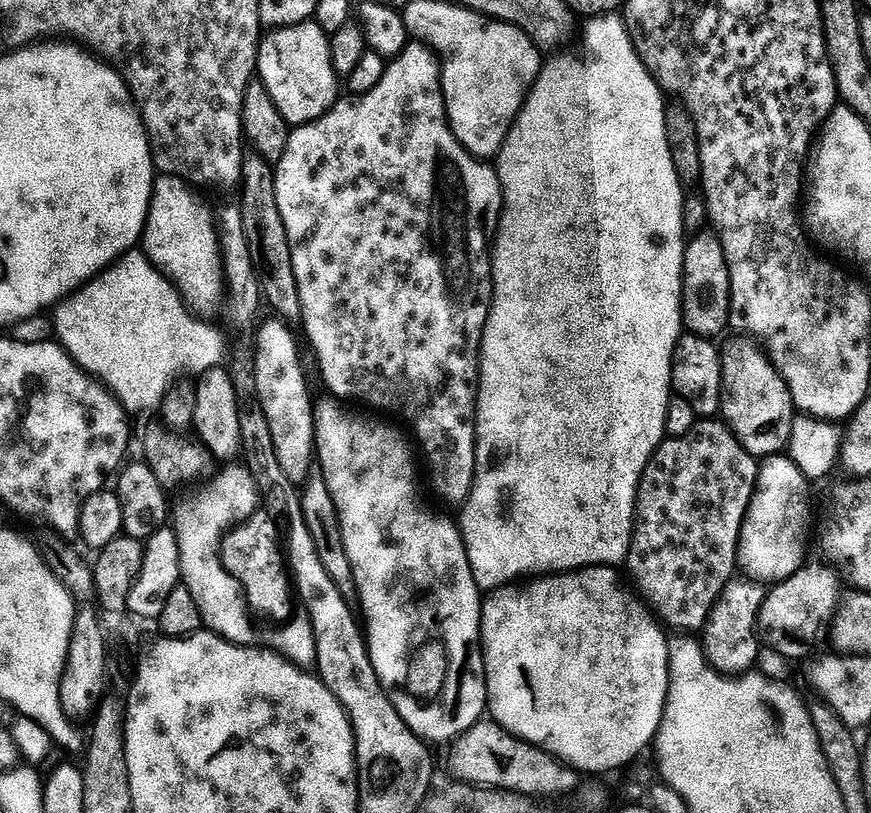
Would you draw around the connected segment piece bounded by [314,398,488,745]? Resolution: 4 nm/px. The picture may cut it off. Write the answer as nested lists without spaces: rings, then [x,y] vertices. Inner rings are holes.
[[[317,399],[314,404],[315,455],[318,457],[319,475],[323,477],[325,486],[330,492],[330,498],[333,499],[334,506],[337,508],[341,540],[345,544],[345,553],[349,556],[350,566],[353,568],[353,576],[350,580],[353,585],[356,584],[354,592],[359,597],[359,607],[362,611],[364,610],[364,616],[368,619],[366,643],[372,665],[378,674],[380,685],[384,687],[384,693],[394,706],[394,710],[398,710],[398,714],[404,719],[408,729],[425,742],[431,742],[433,745],[434,743],[447,745],[466,730],[480,723],[488,708],[488,687],[484,681],[484,653],[480,642],[482,590],[474,582],[474,574],[470,570],[468,561],[468,551],[464,545],[464,536],[453,517],[451,520],[448,516],[439,516],[420,501],[420,484],[416,481],[416,456],[412,453],[413,441],[411,439],[408,441],[394,425],[387,424],[384,420],[375,420],[372,416],[351,412],[348,409],[351,407],[345,406],[339,399],[327,399],[320,401]]]

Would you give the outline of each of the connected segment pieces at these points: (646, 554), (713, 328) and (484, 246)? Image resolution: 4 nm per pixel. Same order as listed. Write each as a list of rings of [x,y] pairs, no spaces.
[[[697,419],[694,428],[682,437],[666,438],[656,448],[656,453],[650,458],[646,470],[640,479],[640,485],[636,491],[636,518],[632,530],[632,542],[628,546],[628,559],[626,568],[632,571],[632,576],[636,579],[635,591],[642,597],[643,603],[669,629],[679,630],[684,634],[696,634],[703,629],[708,616],[712,613],[712,608],[716,604],[716,599],[724,593],[724,588],[737,575],[738,565],[736,562],[736,550],[740,545],[740,531],[744,525],[744,519],[748,513],[748,507],[752,501],[752,496],[756,493],[756,480],[760,476],[760,464],[757,457],[751,456],[746,449],[736,440],[732,432],[719,419]]]
[[[718,242],[711,243],[689,243],[684,249],[684,281],[682,282],[680,315],[683,331],[687,335],[715,341],[716,336],[723,337],[729,331],[729,329],[727,330],[728,316],[730,320],[733,311],[730,270],[726,256]]]
[[[412,42],[412,43],[409,43],[409,45],[408,45],[408,47],[407,47],[407,48],[405,48],[405,49],[404,49],[404,53],[402,53],[402,54],[401,54],[401,56],[397,56],[397,57],[396,57],[396,59],[395,59],[395,60],[393,60],[393,61],[391,61],[391,63],[389,63],[389,64],[388,64],[388,65],[387,65],[387,67],[385,67],[385,70],[384,70],[384,77],[383,77],[383,78],[382,78],[382,82],[378,82],[378,86],[374,86],[374,90],[370,90],[370,91],[369,91],[369,92],[367,92],[367,93],[366,93],[366,94],[365,94],[365,95],[364,95],[364,96],[362,96],[362,97],[359,97],[359,98],[356,98],[356,99],[352,99],[352,98],[347,98],[347,99],[348,99],[348,100],[344,100],[344,98],[340,98],[340,99],[337,99],[337,101],[336,101],[336,103],[335,103],[335,104],[333,104],[333,105],[332,105],[332,108],[331,108],[331,109],[330,109],[330,111],[328,111],[328,113],[327,113],[327,114],[326,114],[326,115],[324,115],[324,117],[323,117],[323,118],[321,118],[321,120],[315,120],[315,121],[314,121],[314,122],[310,122],[310,123],[309,123],[309,124],[301,124],[301,125],[299,125],[299,126],[296,126],[296,127],[293,127],[293,128],[292,128],[292,129],[291,129],[291,131],[289,131],[289,134],[288,134],[288,141],[287,141],[287,142],[286,142],[286,154],[282,154],[282,158],[281,158],[281,159],[280,159],[280,161],[279,161],[279,162],[278,162],[278,163],[276,163],[276,164],[275,164],[275,166],[274,166],[274,169],[275,169],[275,175],[276,175],[276,188],[277,188],[277,200],[278,200],[278,209],[279,209],[279,213],[280,213],[280,214],[282,214],[282,222],[284,222],[284,223],[285,223],[285,226],[286,226],[286,230],[287,230],[287,231],[288,231],[288,236],[289,236],[289,244],[290,244],[290,246],[291,246],[291,247],[292,247],[292,256],[293,256],[293,270],[294,270],[294,278],[295,278],[295,279],[296,279],[296,280],[297,280],[297,288],[298,288],[298,298],[300,298],[300,299],[301,299],[301,318],[302,318],[302,329],[303,329],[303,328],[304,328],[304,332],[305,332],[305,334],[306,334],[306,335],[308,335],[308,340],[309,340],[309,342],[310,342],[310,343],[312,343],[312,352],[313,352],[313,354],[314,354],[314,355],[316,355],[316,360],[317,360],[317,362],[318,362],[318,363],[320,363],[320,376],[321,376],[321,378],[322,378],[322,379],[324,379],[324,384],[325,384],[325,386],[326,386],[326,387],[328,387],[328,388],[329,388],[329,390],[330,390],[330,391],[332,391],[332,392],[329,392],[329,393],[331,393],[331,395],[332,395],[332,396],[333,396],[333,397],[336,397],[336,398],[339,398],[339,399],[340,399],[340,400],[341,400],[341,401],[344,401],[344,402],[352,402],[352,401],[348,401],[348,400],[361,400],[361,402],[362,402],[362,403],[364,403],[364,404],[369,404],[369,406],[370,406],[370,407],[372,407],[372,408],[381,408],[381,410],[382,410],[382,411],[384,411],[384,412],[393,412],[393,414],[394,414],[394,415],[396,415],[396,416],[401,416],[401,418],[402,418],[402,419],[404,419],[404,420],[405,420],[405,422],[406,422],[406,423],[408,423],[408,424],[409,424],[409,426],[410,426],[410,427],[412,427],[412,428],[413,428],[413,430],[414,430],[414,431],[416,431],[416,436],[417,436],[417,437],[416,437],[416,436],[415,436],[415,439],[416,439],[416,440],[417,440],[417,441],[418,441],[418,444],[419,444],[419,440],[418,440],[418,439],[420,439],[420,444],[421,444],[421,446],[422,446],[422,447],[424,447],[424,456],[425,456],[425,458],[426,458],[426,459],[428,459],[428,468],[429,468],[429,470],[430,470],[430,471],[432,471],[432,484],[433,484],[433,486],[434,486],[434,487],[436,487],[436,492],[437,492],[437,494],[438,494],[438,495],[440,495],[440,496],[441,496],[441,498],[442,498],[442,499],[444,499],[444,500],[449,500],[449,502],[450,502],[450,503],[452,503],[452,504],[456,504],[456,506],[460,506],[460,505],[463,505],[463,503],[464,503],[464,501],[465,501],[465,500],[467,500],[467,498],[468,498],[468,495],[469,495],[469,494],[470,494],[470,490],[471,490],[471,489],[472,489],[472,483],[473,483],[473,482],[474,482],[474,478],[475,478],[475,477],[476,477],[476,397],[477,397],[477,396],[479,396],[479,395],[480,395],[480,343],[481,343],[481,342],[482,342],[482,338],[483,338],[483,337],[484,337],[484,327],[485,327],[485,326],[486,326],[486,318],[487,318],[487,317],[488,317],[488,312],[489,312],[489,310],[491,310],[491,309],[492,309],[492,253],[491,253],[491,251],[490,251],[490,241],[491,241],[491,240],[492,240],[492,239],[493,239],[493,236],[494,236],[494,233],[495,233],[495,231],[496,231],[496,229],[497,229],[497,227],[498,227],[498,225],[499,225],[499,223],[500,223],[500,214],[501,214],[501,211],[502,211],[502,209],[503,209],[503,207],[504,207],[504,191],[503,191],[503,190],[501,190],[501,189],[500,189],[500,174],[499,174],[499,171],[497,171],[497,169],[496,169],[496,168],[495,168],[495,167],[493,167],[493,165],[492,165],[492,164],[491,164],[491,163],[488,163],[488,162],[485,162],[485,161],[482,161],[482,160],[477,160],[477,159],[476,159],[476,157],[475,157],[475,156],[471,156],[471,155],[470,155],[470,154],[469,154],[469,152],[467,152],[467,150],[465,150],[465,148],[463,148],[463,147],[462,147],[462,145],[461,145],[461,144],[460,144],[460,143],[459,143],[459,142],[458,142],[458,138],[457,138],[457,137],[456,137],[456,135],[454,135],[454,133],[453,133],[453,132],[452,132],[452,127],[450,127],[450,125],[448,125],[448,111],[447,111],[447,110],[446,110],[446,106],[445,106],[445,105],[444,105],[444,81],[443,81],[443,79],[442,79],[442,64],[441,64],[441,61],[440,61],[440,60],[439,60],[439,59],[438,59],[438,56],[437,56],[437,53],[436,53],[436,52],[435,52],[435,51],[433,51],[433,49],[431,49],[431,48],[429,48],[429,47],[428,47],[428,45],[426,45],[426,44],[421,44],[421,43],[419,43],[419,42]]]

